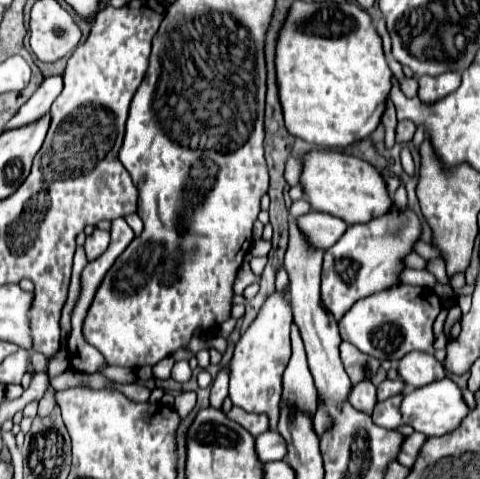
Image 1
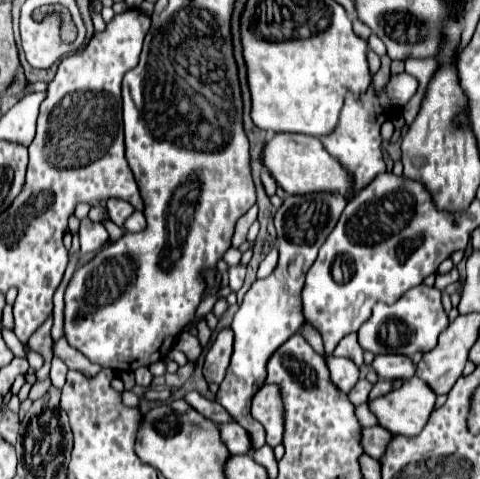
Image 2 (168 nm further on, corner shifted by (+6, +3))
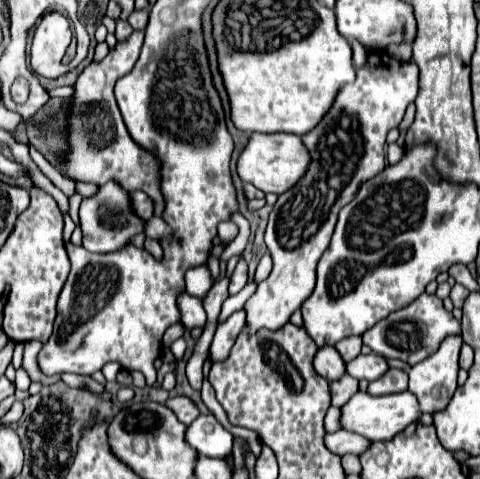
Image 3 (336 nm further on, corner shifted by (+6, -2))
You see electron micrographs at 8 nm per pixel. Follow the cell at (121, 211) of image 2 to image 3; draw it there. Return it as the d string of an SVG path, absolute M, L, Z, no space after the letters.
M131 192L131 208L135 216L141 216L145 222L153 216L153 204L143 192Z

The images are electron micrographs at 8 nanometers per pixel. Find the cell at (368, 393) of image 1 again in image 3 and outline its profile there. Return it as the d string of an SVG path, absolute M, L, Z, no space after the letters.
M333 346L319 348L315 354L313 366L315 366L317 374L321 374L329 382L337 382L337 380L341 380L341 376L347 374L345 360L341 360L341 356L337 356L337 350Z

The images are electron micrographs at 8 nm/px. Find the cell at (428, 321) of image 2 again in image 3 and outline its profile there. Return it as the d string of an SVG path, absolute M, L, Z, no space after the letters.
M423 292L417 300L413 300L409 306L391 312L385 320L377 322L373 328L369 328L363 334L363 344L367 344L373 352L381 354L383 358L399 358L407 362L409 366L425 360L431 356L445 336L459 334L461 324L453 318L451 312L443 308L443 302L437 296L431 296Z

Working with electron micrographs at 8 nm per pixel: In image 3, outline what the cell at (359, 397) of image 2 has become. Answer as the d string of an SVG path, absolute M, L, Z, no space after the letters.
M343 376L341 380L331 384L331 404L341 408L355 392L359 392L359 382L353 376Z

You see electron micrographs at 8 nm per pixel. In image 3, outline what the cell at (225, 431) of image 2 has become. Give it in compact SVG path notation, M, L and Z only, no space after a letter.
M201 414L187 428L187 442L209 458L227 458L233 448L233 436L217 422L213 414Z

